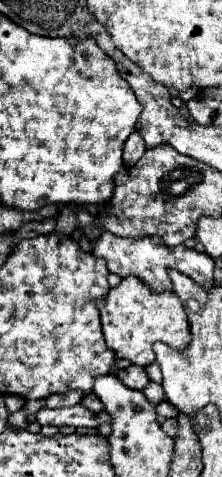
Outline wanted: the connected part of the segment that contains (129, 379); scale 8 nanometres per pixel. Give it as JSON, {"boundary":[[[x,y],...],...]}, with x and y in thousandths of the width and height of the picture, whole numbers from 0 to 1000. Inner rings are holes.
{"boundary":[[[568,769],[532,782],[532,795],[586,811],[586,816],[613,816],[613,820],[649,820],[658,807],[676,803],[676,790],[658,782],[649,769]]]}

